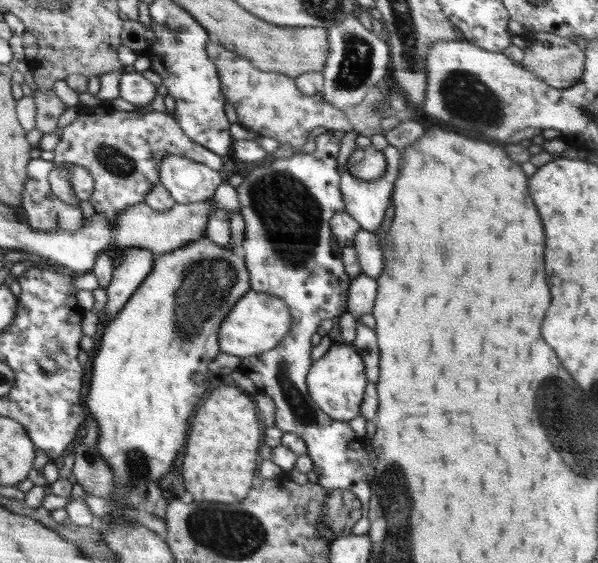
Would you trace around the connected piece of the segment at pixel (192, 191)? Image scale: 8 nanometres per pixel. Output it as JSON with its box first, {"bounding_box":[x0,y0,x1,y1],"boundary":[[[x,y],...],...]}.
{"bounding_box":[160,154,223,204],"boundary":[[[165,154],[161,158],[160,181],[176,203],[188,204],[213,197],[223,177],[219,170],[185,156]]]}

